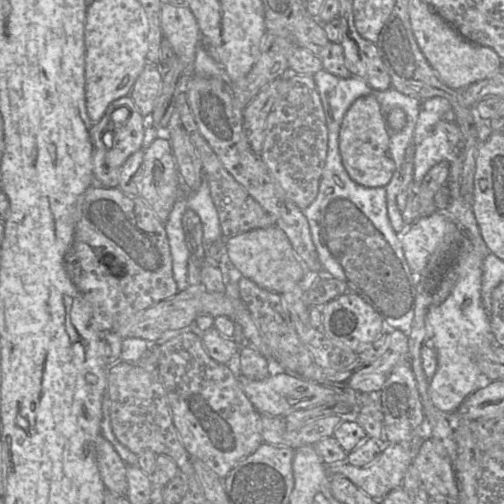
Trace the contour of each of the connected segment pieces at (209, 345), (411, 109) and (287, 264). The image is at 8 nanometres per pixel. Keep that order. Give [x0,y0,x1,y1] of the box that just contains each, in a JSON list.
[[201,327,240,376],[303,69,422,336],[226,225,308,294]]

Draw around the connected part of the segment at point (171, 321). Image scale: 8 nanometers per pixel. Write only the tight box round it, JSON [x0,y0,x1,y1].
[116,286,274,360]

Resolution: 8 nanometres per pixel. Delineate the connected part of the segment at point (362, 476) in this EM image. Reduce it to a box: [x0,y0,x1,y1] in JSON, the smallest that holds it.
[326,443,412,500]

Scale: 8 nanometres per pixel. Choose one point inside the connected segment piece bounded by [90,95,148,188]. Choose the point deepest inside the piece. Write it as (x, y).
(111, 149)

